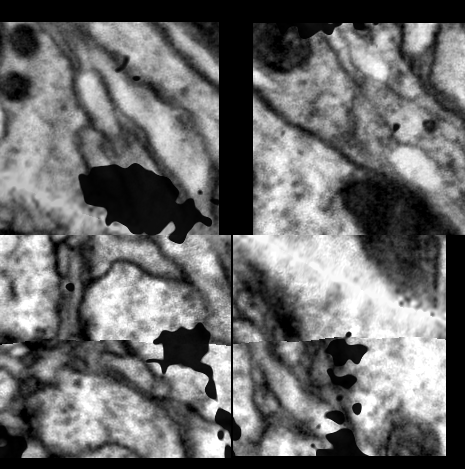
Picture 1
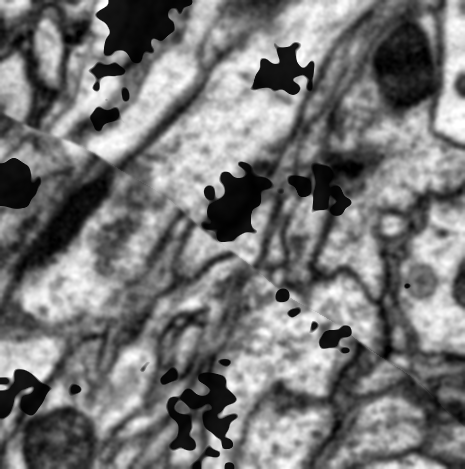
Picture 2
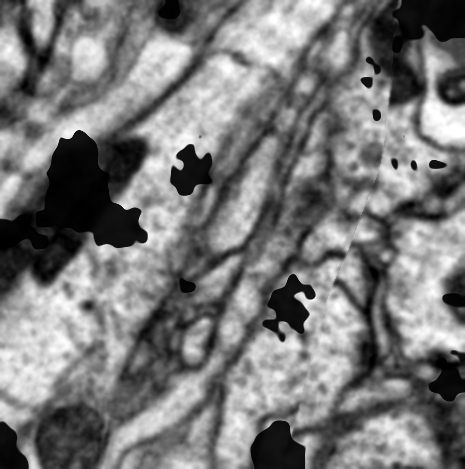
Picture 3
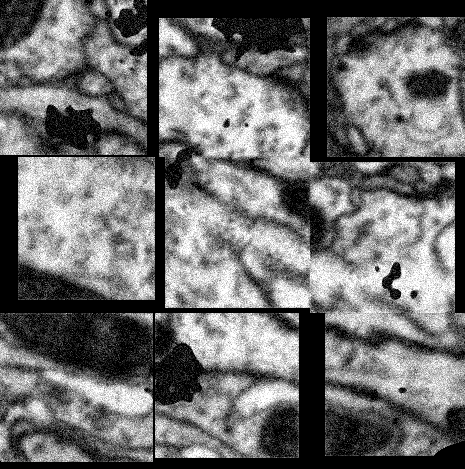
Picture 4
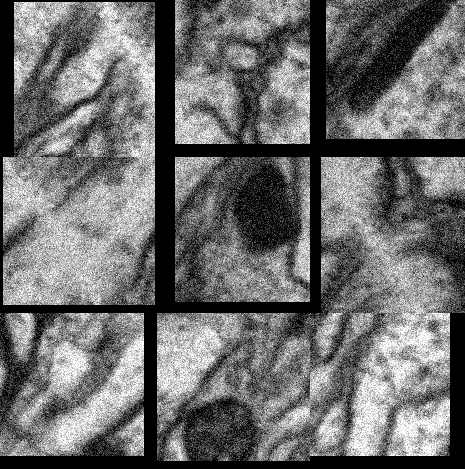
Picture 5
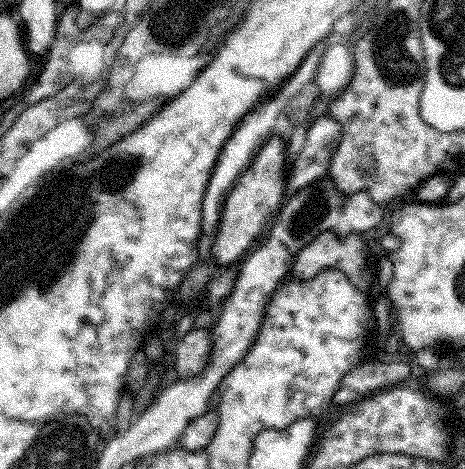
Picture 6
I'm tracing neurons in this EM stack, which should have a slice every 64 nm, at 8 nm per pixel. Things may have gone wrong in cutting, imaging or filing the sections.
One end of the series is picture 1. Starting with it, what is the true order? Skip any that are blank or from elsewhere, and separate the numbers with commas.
1, 4, 6, 3, 5, 2

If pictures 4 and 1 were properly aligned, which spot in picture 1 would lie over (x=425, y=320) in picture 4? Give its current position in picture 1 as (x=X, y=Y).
(x=97, y=86)

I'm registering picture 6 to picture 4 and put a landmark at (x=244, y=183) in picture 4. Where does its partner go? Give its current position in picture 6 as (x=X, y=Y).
(x=265, y=266)

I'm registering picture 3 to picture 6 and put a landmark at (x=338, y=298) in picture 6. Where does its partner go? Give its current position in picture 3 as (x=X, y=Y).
(x=335, y=311)

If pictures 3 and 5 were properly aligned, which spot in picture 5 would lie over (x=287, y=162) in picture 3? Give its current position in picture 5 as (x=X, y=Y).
(x=145, y=32)

